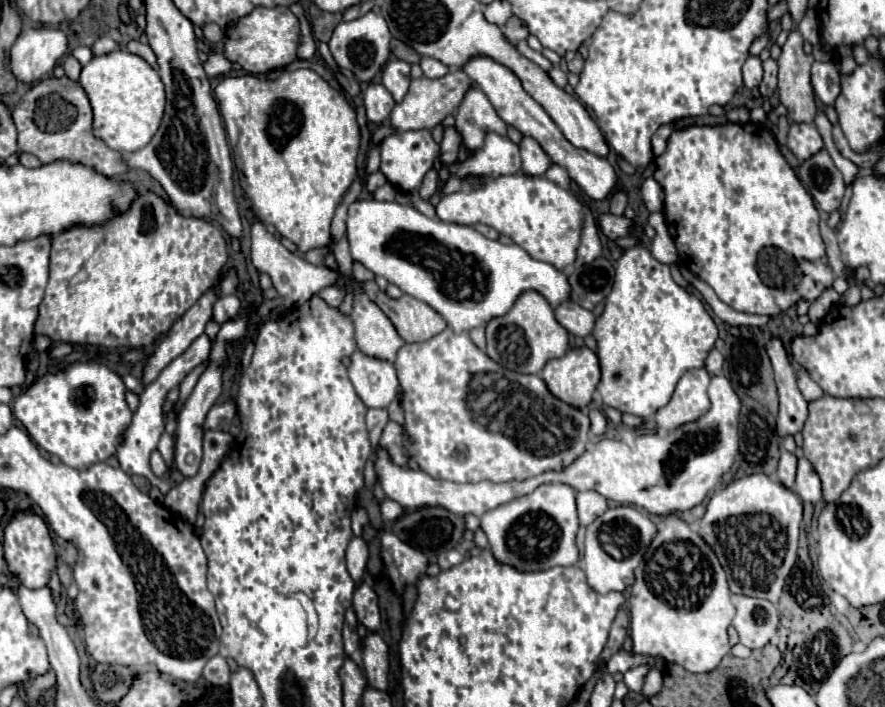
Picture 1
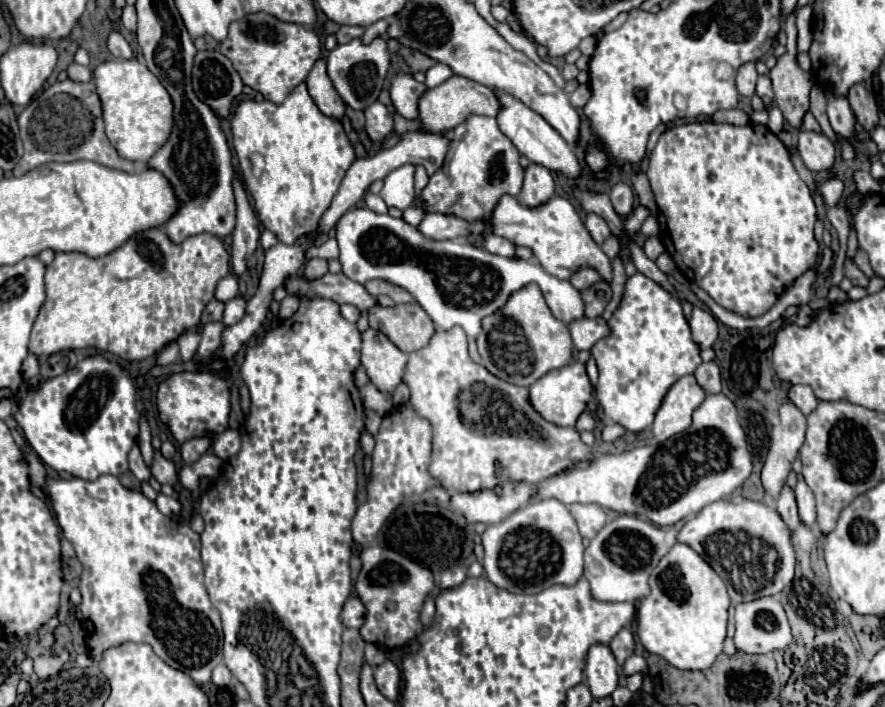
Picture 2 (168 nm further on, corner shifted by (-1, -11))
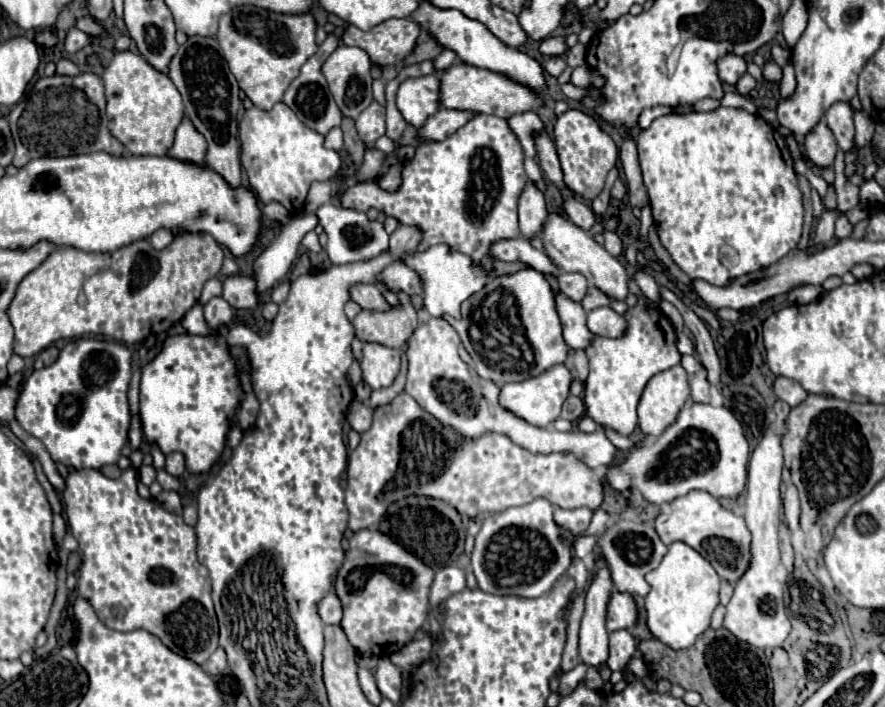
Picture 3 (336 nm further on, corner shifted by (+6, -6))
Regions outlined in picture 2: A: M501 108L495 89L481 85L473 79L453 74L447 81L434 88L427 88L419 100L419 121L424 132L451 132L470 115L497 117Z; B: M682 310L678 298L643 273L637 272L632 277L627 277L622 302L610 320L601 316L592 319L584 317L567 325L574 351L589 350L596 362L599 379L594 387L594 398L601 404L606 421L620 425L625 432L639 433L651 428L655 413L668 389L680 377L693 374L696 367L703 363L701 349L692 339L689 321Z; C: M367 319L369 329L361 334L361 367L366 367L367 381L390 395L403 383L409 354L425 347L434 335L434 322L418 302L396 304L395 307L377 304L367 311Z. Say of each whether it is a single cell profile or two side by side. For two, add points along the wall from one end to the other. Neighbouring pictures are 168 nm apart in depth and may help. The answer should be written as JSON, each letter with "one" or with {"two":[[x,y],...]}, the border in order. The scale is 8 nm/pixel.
{"A":"one","B":{"two":[[607,320],[610,332],[603,336],[589,350]]},"C":{"two":[[369,328],[371,327],[382,332],[408,354]]}}

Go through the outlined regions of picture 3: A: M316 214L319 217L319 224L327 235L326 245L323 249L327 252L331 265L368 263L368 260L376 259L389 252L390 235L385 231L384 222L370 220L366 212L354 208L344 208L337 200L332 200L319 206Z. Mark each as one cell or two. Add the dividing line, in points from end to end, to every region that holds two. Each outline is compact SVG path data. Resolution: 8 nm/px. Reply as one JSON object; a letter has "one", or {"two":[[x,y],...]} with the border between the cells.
{"A":"one"}

